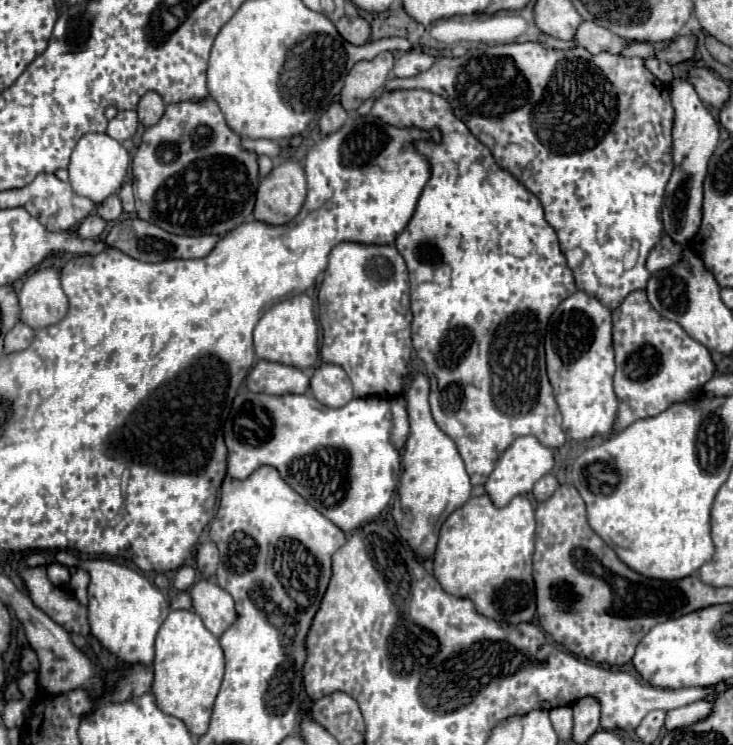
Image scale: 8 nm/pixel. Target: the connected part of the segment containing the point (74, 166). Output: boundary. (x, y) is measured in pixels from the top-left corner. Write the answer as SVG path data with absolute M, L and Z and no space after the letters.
M87 133L85 137L81 137L81 141L71 153L69 183L77 195L87 197L95 205L99 205L105 197L119 191L127 175L127 169L129 169L129 153L119 141L111 139L107 133Z

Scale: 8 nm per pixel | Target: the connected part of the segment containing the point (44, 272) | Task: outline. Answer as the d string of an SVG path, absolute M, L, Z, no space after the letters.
M47 267L31 273L19 291L19 305L21 321L33 329L43 329L61 321L69 309L69 301L61 289L59 271Z

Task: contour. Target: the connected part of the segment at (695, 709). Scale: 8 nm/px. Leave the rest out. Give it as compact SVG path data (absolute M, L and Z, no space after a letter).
M697 701L691 705L685 705L681 709L675 709L675 715L667 715L665 729L681 729L685 725L695 725L697 721L703 721L713 711L713 701Z

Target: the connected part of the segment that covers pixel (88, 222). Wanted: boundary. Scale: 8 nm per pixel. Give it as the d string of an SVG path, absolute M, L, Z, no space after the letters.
M89 215L85 217L85 221L81 221L81 225L77 227L77 235L83 237L83 239L95 239L103 233L105 229L105 221L99 217L99 215Z

